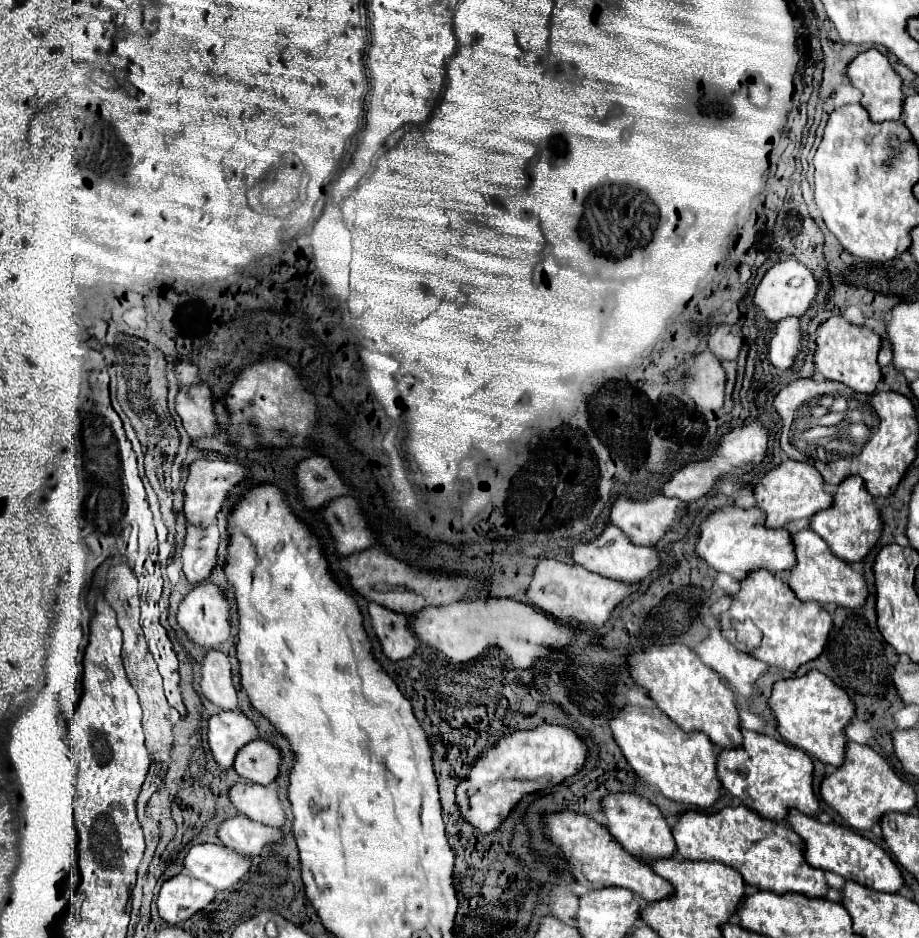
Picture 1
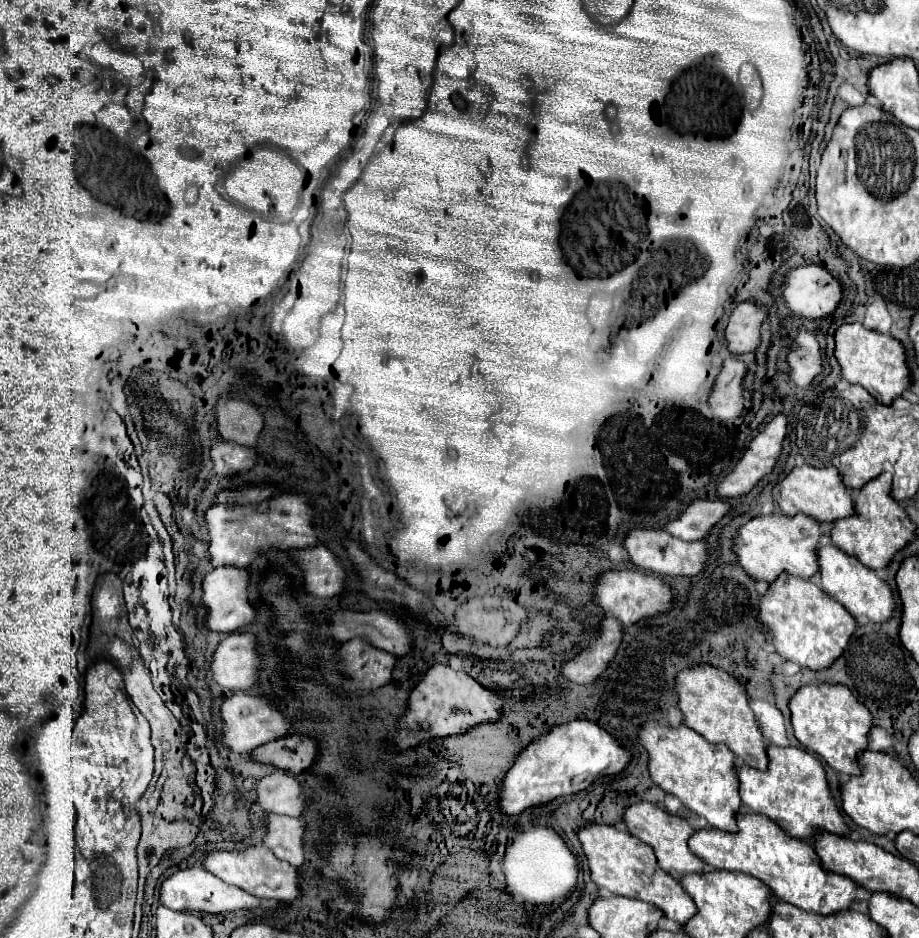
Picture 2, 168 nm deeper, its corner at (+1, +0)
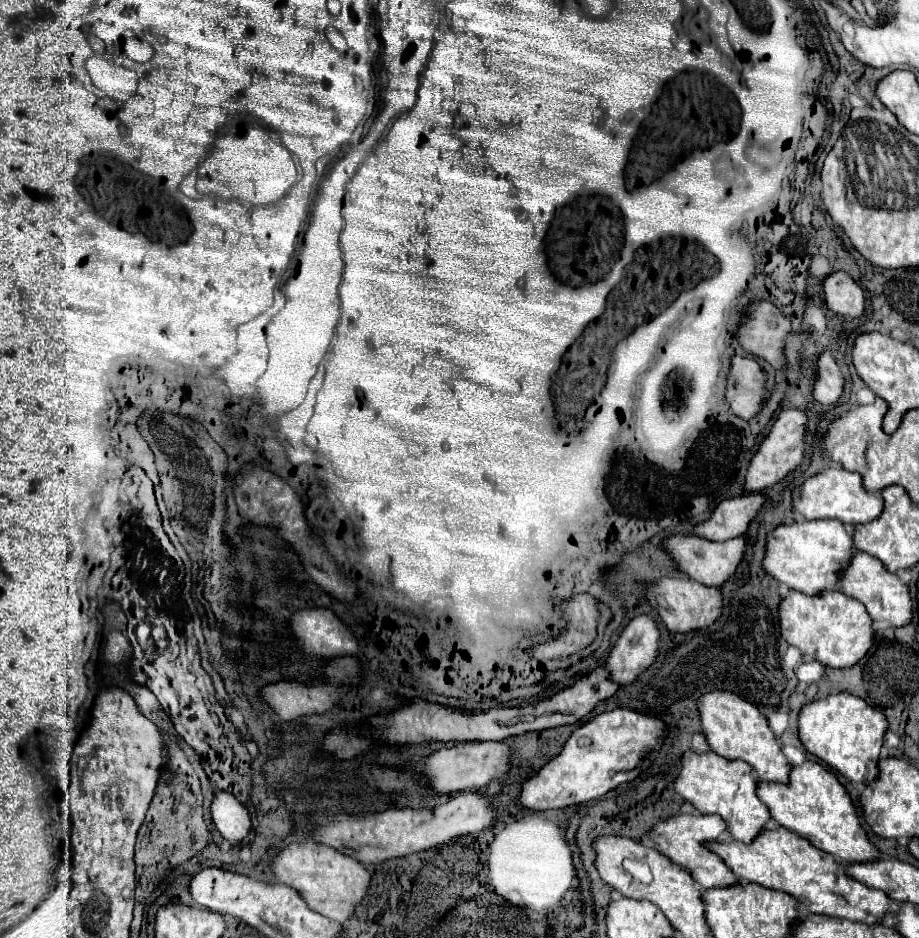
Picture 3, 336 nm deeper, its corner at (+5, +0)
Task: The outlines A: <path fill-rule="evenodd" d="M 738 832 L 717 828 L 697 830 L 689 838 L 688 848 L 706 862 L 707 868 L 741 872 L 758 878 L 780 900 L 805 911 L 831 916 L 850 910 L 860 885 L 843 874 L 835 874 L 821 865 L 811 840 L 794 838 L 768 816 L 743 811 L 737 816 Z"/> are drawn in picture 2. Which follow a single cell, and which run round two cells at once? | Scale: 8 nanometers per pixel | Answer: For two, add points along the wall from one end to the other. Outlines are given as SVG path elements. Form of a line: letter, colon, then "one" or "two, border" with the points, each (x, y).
A: one

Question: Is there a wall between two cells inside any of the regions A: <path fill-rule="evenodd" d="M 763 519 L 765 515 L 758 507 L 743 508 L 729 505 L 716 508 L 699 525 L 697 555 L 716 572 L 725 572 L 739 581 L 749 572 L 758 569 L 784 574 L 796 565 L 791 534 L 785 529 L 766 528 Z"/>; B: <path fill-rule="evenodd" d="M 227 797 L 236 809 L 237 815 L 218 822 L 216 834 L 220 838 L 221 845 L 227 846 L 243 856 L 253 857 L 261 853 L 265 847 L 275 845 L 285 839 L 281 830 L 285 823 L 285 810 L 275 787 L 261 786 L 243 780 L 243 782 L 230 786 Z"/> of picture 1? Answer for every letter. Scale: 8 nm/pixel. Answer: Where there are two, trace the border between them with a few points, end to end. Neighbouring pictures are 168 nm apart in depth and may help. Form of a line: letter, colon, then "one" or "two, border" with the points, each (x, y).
A: one
B: two, border (237, 815), (245, 815), (259, 823), (280, 828)

